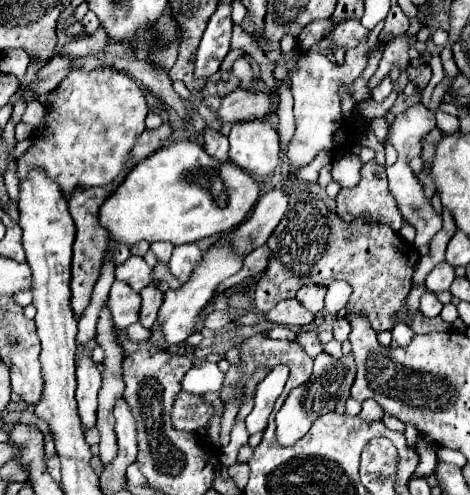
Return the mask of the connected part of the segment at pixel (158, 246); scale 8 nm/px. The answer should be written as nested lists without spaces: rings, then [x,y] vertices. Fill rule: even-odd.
[[[154,242],[154,244],[150,246],[150,250],[156,254],[156,258],[158,258],[160,262],[168,262],[168,260],[170,260],[170,254],[172,254],[172,250],[174,250],[174,244]]]

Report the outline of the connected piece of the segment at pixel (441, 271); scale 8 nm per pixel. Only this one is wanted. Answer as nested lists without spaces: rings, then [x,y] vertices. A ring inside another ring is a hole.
[[[440,262],[432,272],[430,276],[426,278],[426,288],[430,292],[442,292],[442,290],[448,290],[452,280],[454,280],[454,266],[448,266],[446,262]]]

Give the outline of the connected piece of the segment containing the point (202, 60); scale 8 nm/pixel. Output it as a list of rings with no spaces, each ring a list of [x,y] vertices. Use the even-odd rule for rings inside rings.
[[[220,4],[208,22],[204,38],[200,40],[196,52],[194,76],[198,80],[208,80],[218,72],[224,56],[230,50],[230,34],[232,34],[230,4]]]

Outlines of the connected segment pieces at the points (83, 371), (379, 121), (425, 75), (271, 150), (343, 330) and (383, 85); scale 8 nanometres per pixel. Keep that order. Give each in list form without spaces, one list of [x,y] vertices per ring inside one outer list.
[[[80,348],[76,356],[76,400],[78,400],[78,414],[82,420],[82,426],[90,428],[96,424],[96,398],[100,392],[102,376],[96,368],[96,362],[90,356],[90,348]]]
[[[384,117],[374,118],[373,120],[371,120],[370,129],[374,132],[379,141],[381,141],[382,143],[385,142],[388,132],[388,126],[385,122]]]
[[[422,64],[422,66],[408,66],[406,72],[408,72],[408,78],[416,84],[418,90],[424,90],[426,84],[430,82],[430,76],[432,76],[432,70],[430,70],[428,64]]]
[[[270,120],[236,122],[228,140],[230,160],[254,176],[270,174],[280,162],[278,130]]]
[[[344,318],[342,320],[336,320],[334,322],[334,338],[338,342],[344,342],[348,338],[348,334],[350,334],[350,324]]]
[[[386,76],[376,88],[372,88],[370,94],[372,94],[372,98],[374,98],[376,102],[382,102],[390,92],[392,92],[392,80]]]

